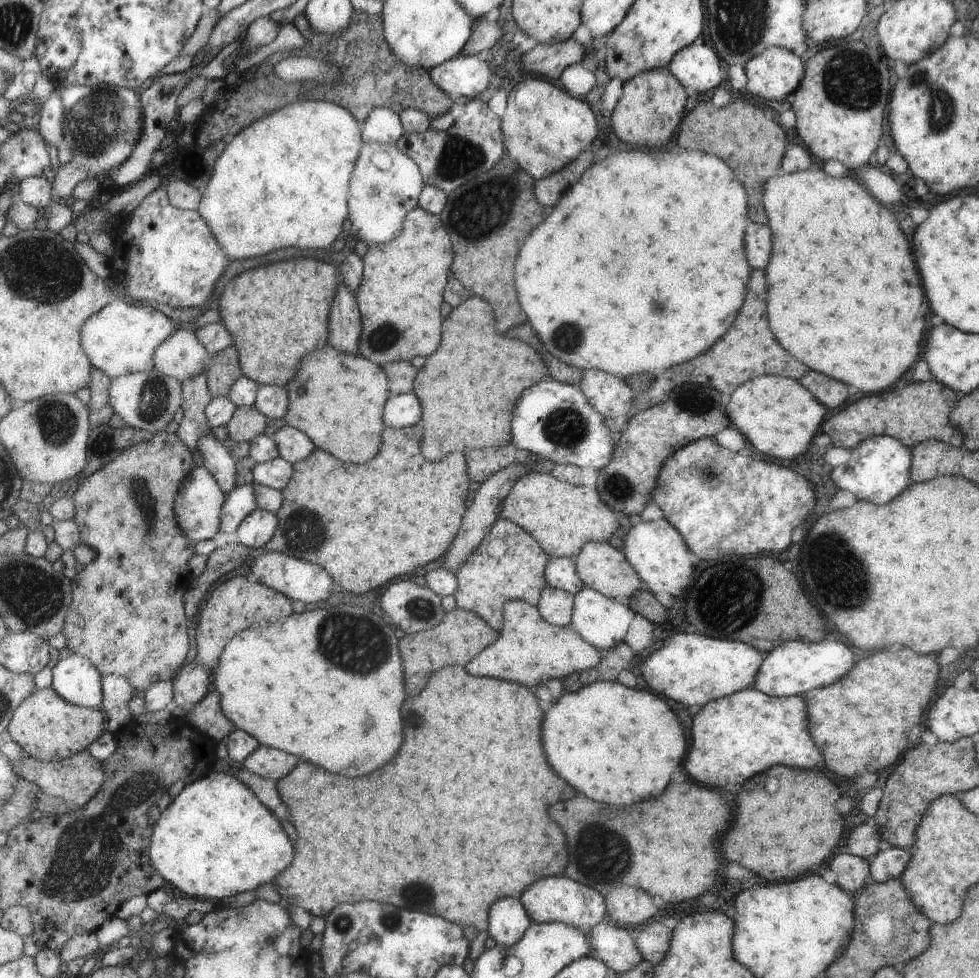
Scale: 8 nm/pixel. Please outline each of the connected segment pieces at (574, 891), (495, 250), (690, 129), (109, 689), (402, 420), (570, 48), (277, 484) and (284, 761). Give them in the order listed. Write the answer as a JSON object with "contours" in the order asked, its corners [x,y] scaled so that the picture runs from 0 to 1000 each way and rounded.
{"contours":[[[[579,897],[553,898],[542,906],[544,908],[538,908],[531,919],[542,938],[542,942],[547,944],[575,944],[600,952],[604,948],[608,948],[618,935],[616,915],[613,912]]],[[[517,155],[502,176],[487,180],[483,186],[476,186],[467,196],[463,196],[457,215],[450,221],[457,227],[466,258],[461,284],[470,286],[483,301],[497,306],[505,313],[510,327],[508,337],[512,342],[516,342],[524,333],[536,331],[540,325],[533,314],[527,293],[527,268],[537,244],[556,227],[558,221],[558,214],[547,204],[546,183]]],[[[753,100],[751,104],[747,102],[737,109],[729,109],[724,103],[713,103],[696,123],[691,147],[693,151],[700,151],[700,154],[718,154],[742,165],[763,194],[765,225],[784,229],[784,218],[781,219],[779,210],[780,188],[785,181],[799,178],[797,166],[805,147],[802,133],[785,120],[781,110],[776,112]]],[[[106,690],[106,718],[103,724],[111,734],[110,745],[114,749],[120,748],[134,736],[139,735],[138,730],[131,724],[136,712],[136,700],[131,693],[120,690]]],[[[426,403],[399,404],[393,414],[392,430],[395,436],[401,438],[414,438],[414,436],[424,436],[432,427],[432,417],[430,409]]],[[[586,40],[549,44],[531,58],[531,70],[542,77],[570,82],[573,73],[596,61],[598,50]]],[[[283,467],[279,470],[261,473],[258,480],[258,491],[265,496],[271,496],[288,502],[299,489],[300,474],[291,467]]],[[[267,762],[254,775],[249,777],[247,783],[258,791],[285,800],[299,789],[305,780],[307,780],[305,775],[300,771]]]]}

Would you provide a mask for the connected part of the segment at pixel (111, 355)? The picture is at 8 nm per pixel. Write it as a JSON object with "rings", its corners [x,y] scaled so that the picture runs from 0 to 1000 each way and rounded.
{"rings":[[[131,304],[120,305],[89,327],[84,335],[84,351],[96,374],[116,388],[158,376],[158,359],[181,336],[179,329],[164,317],[150,310],[139,310]]]}

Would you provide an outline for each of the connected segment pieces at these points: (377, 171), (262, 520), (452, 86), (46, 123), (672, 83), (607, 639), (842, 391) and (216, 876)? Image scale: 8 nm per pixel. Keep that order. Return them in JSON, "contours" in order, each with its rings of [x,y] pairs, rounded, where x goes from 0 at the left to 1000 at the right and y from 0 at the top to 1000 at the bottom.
{"contours":[[[[375,145],[369,152],[358,184],[358,239],[376,252],[393,249],[410,241],[418,217],[428,212],[429,198],[435,191],[429,168],[404,147]]],[[[264,519],[257,524],[242,542],[244,554],[257,561],[265,561],[282,547],[286,529],[283,525]]],[[[465,56],[462,60],[455,62],[453,65],[446,66],[439,72],[441,76],[441,84],[450,92],[454,92],[463,100],[476,98],[478,101],[485,101],[499,90],[502,84],[502,70],[497,63],[493,63],[487,56]]],[[[56,90],[48,102],[41,107],[41,122],[39,134],[49,145],[49,148],[65,147],[65,119],[68,110],[61,97],[60,90]]],[[[681,69],[652,74],[634,87],[634,98],[623,118],[626,137],[634,144],[647,147],[649,151],[678,151],[692,133],[700,102],[702,98],[698,88]]],[[[598,599],[586,609],[582,639],[597,655],[611,664],[621,664],[635,655],[645,633],[649,630],[636,613],[623,612]]],[[[825,378],[815,392],[845,417],[857,417],[865,411],[870,401],[875,403],[875,399],[866,396],[862,391],[855,391],[835,379]]],[[[216,789],[191,803],[157,844],[155,875],[172,904],[195,918],[228,920],[279,902],[297,885],[301,865],[281,832],[245,796]]]]}

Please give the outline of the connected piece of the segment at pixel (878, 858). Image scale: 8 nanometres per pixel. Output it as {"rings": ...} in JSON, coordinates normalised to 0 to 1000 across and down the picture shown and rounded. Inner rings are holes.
{"rings":[[[901,866],[888,878],[885,904],[901,903],[918,898],[930,875],[931,871],[925,866]]]}

